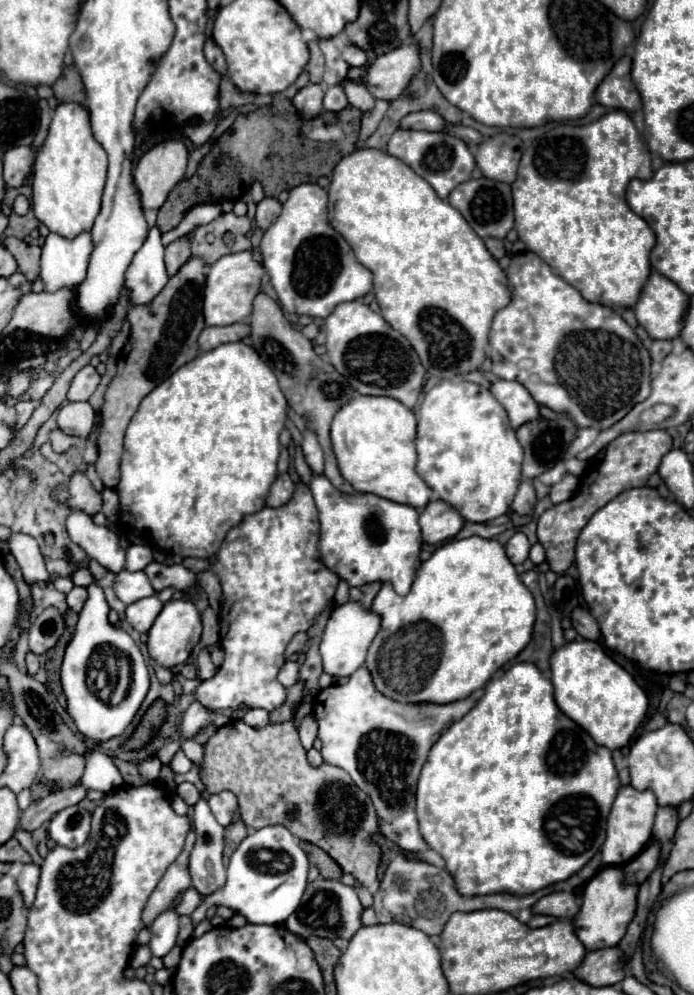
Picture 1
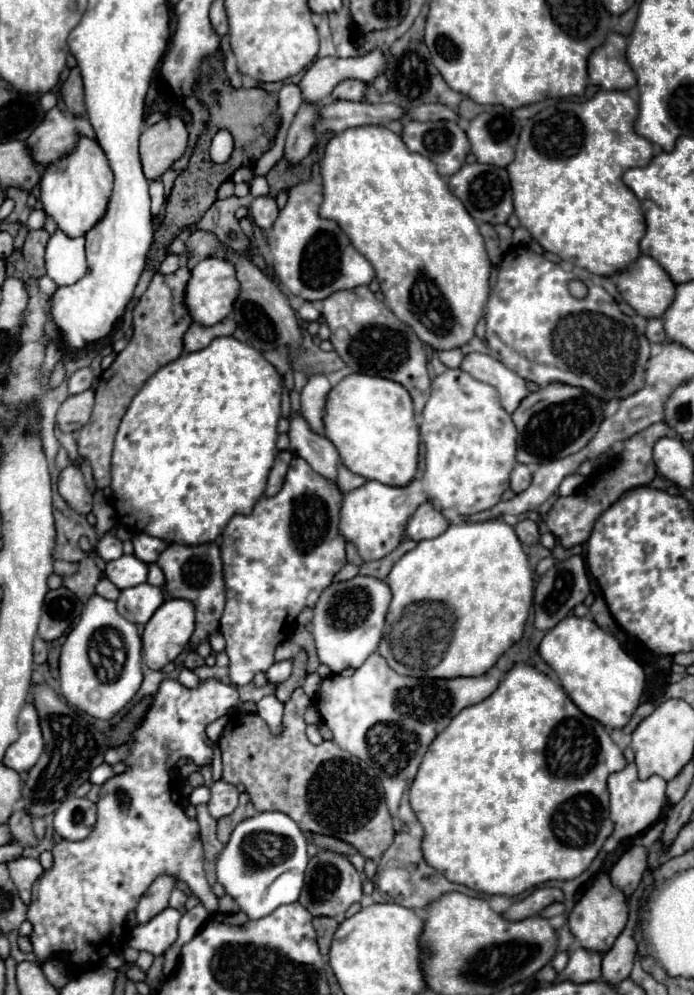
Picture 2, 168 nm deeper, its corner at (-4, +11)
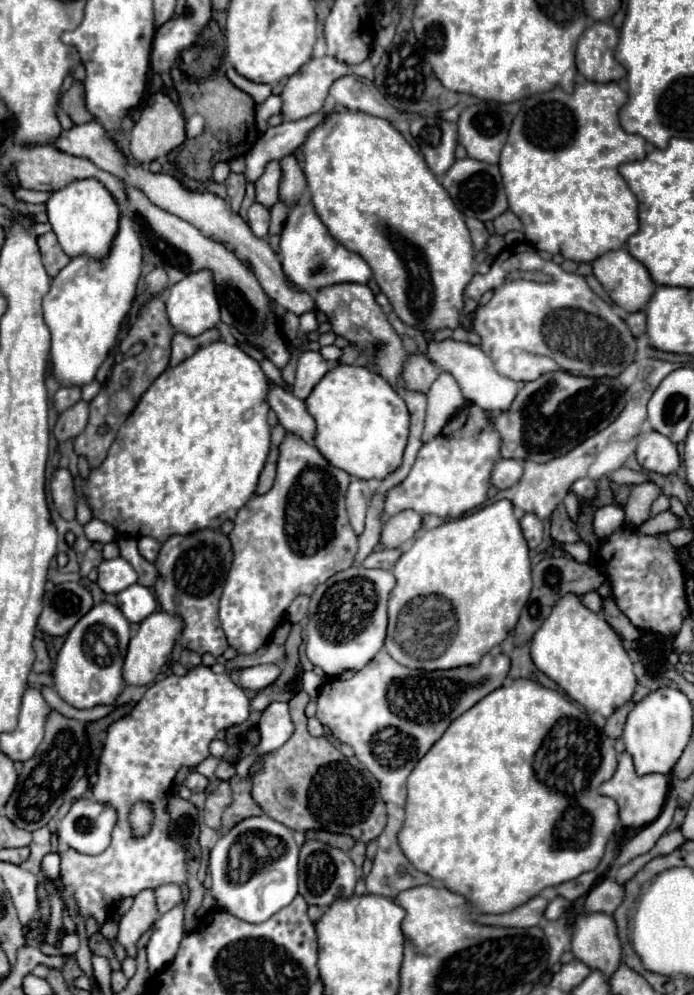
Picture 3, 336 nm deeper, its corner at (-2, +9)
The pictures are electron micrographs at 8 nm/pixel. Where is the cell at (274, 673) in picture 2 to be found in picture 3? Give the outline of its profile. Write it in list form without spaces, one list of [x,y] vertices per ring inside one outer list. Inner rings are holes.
[[[254,665],[254,667],[242,669],[238,681],[242,689],[262,691],[264,687],[276,681],[276,675],[280,675],[280,669],[276,665]]]

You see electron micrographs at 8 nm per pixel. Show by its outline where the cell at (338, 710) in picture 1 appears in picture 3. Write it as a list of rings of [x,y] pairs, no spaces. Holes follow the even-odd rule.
[[[382,649],[352,679],[324,683],[318,697],[316,717],[328,725],[340,743],[354,749],[368,771],[380,783],[380,795],[388,803],[406,803],[406,779],[428,749],[442,737],[448,725],[498,689],[510,671],[510,659],[486,653],[478,665],[464,665],[446,671],[420,671],[396,663]]]

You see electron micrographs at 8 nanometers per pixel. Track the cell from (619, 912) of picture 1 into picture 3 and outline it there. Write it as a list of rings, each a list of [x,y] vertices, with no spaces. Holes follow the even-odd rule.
[[[580,915],[574,921],[572,953],[592,971],[600,971],[606,979],[614,975],[620,965],[620,941],[616,937],[616,923],[610,915]]]

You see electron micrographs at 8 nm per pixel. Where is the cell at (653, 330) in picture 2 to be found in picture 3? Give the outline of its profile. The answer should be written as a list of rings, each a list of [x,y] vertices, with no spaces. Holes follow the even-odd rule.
[[[642,311],[630,313],[626,319],[626,325],[632,331],[632,335],[642,335],[644,333],[644,313]]]

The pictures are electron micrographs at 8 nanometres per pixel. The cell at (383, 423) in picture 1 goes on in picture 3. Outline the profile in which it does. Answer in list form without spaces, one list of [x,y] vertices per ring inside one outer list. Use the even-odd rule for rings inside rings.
[[[336,365],[318,381],[304,403],[316,421],[314,445],[334,467],[358,479],[384,479],[400,467],[410,415],[404,399],[382,375],[368,367]]]

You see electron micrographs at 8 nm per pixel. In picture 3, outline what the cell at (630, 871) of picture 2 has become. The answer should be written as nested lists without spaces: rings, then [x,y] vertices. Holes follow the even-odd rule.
[[[614,879],[598,883],[584,901],[584,913],[608,913],[612,915],[624,899],[624,889]]]

